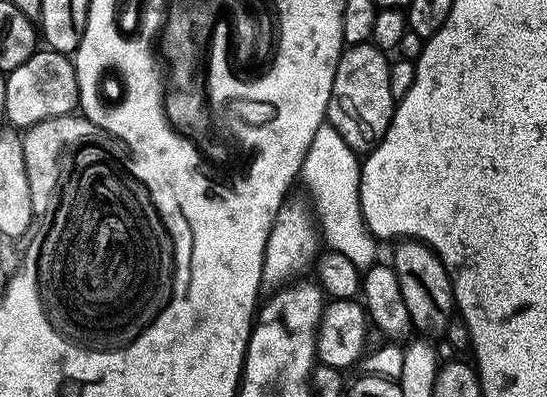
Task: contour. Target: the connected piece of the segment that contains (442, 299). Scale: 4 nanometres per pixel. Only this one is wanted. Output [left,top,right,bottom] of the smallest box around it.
[391,240,455,336]

